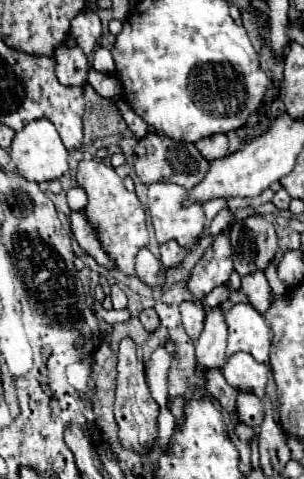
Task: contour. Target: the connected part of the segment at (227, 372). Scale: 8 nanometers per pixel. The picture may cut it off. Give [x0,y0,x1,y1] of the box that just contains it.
[223,353,269,399]

